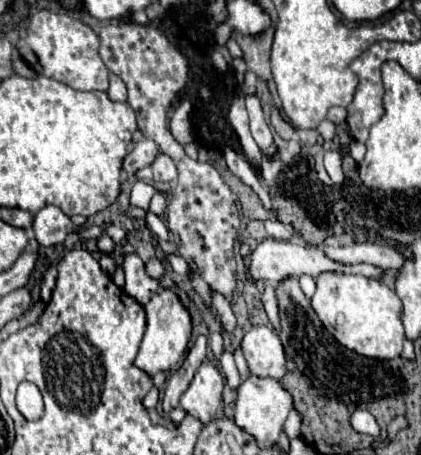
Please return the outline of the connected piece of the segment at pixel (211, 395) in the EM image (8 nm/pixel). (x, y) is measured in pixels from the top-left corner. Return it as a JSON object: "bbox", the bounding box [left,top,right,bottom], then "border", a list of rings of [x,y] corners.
{"bbox":[181,363,223,423],"border":[[[203,363],[189,389],[181,395],[181,407],[201,423],[209,423],[221,405],[221,391],[223,377],[219,369],[213,363]]]}

